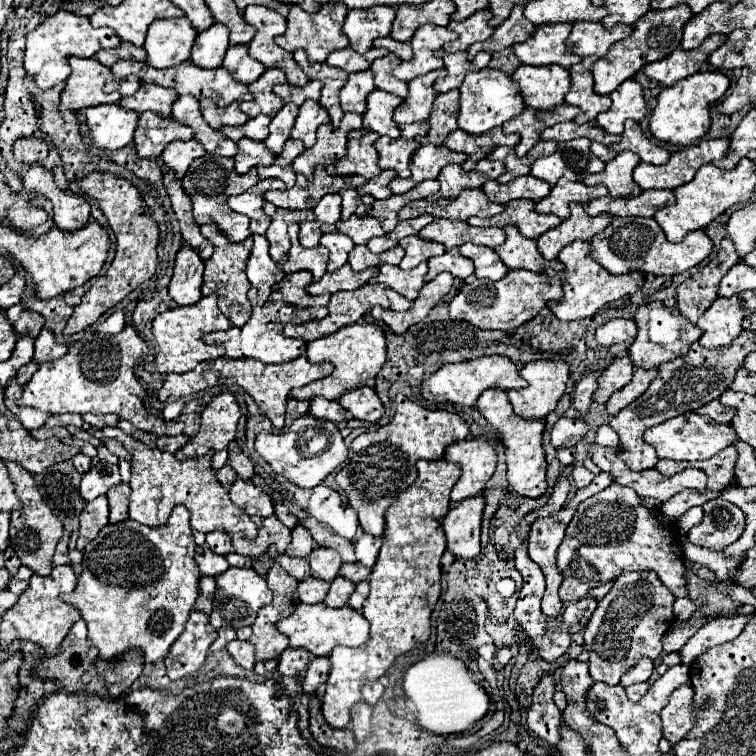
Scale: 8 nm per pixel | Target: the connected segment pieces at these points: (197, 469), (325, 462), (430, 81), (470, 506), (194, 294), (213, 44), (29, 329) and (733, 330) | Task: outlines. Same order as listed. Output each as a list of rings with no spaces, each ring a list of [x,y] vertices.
[[[106,427],[106,437],[114,437],[120,441],[132,455],[132,477],[130,477],[130,519],[140,521],[142,525],[162,525],[168,521],[170,511],[176,505],[186,505],[190,511],[190,525],[194,531],[210,533],[210,531],[226,531],[228,535],[244,533],[250,539],[256,537],[258,527],[250,521],[240,507],[230,501],[228,489],[220,485],[216,479],[216,471],[212,471],[212,451],[204,457],[194,457],[186,461],[178,461],[172,453],[164,453],[160,449],[150,449],[142,441],[122,433],[118,427]]]
[[[304,415],[296,419],[288,429],[278,431],[278,433],[262,431],[256,437],[254,445],[260,457],[264,457],[270,463],[274,473],[284,475],[286,479],[290,479],[292,483],[304,489],[324,483],[324,479],[348,459],[348,449],[344,445],[344,439],[336,423],[320,421],[312,415]]]
[[[438,69],[438,71],[432,71],[428,75],[422,75],[422,77],[412,79],[408,83],[408,87],[410,87],[408,97],[394,111],[394,121],[398,125],[414,123],[414,121],[426,121],[428,115],[430,115],[430,109],[432,109],[432,101],[436,97],[434,81],[438,77],[444,77],[444,75],[446,75],[446,71],[444,69]]]
[[[474,495],[450,509],[442,527],[448,541],[448,551],[456,557],[472,559],[480,553],[480,521],[486,501],[482,495]]]
[[[184,245],[176,255],[174,275],[170,281],[170,297],[178,305],[194,305],[200,301],[202,293],[202,273],[204,273],[204,261],[200,255],[190,247]]]
[[[214,23],[210,29],[198,33],[190,61],[198,67],[220,67],[228,47],[228,27],[224,27],[222,23]]]
[[[22,311],[18,321],[14,323],[14,329],[18,335],[32,335],[36,337],[44,327],[44,317],[40,313],[32,313],[32,311]]]
[[[718,297],[696,323],[704,331],[698,343],[708,349],[730,345],[742,333],[744,317],[746,315],[738,297]]]

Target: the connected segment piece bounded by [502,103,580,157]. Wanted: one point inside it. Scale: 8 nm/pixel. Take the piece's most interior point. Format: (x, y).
(530, 123)

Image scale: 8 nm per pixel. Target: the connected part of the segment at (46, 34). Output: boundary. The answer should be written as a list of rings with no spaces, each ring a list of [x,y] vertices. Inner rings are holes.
[[[58,11],[56,15],[50,15],[40,23],[34,31],[26,35],[26,53],[24,53],[24,67],[28,75],[36,79],[36,85],[42,89],[50,89],[70,75],[70,63],[68,57],[94,57],[100,49],[116,47],[120,43],[118,35],[110,27],[92,27],[88,17],[80,17],[68,11]]]

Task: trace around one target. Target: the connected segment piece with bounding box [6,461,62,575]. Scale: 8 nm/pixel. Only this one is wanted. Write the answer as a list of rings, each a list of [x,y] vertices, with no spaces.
[[[8,461],[8,473],[12,477],[12,483],[16,485],[16,493],[22,499],[24,507],[16,513],[12,513],[12,523],[10,523],[10,547],[16,551],[16,555],[20,557],[22,565],[30,567],[36,575],[50,575],[52,571],[52,557],[56,551],[56,545],[62,537],[62,523],[60,519],[56,519],[56,515],[50,511],[48,505],[40,503],[42,497],[38,493],[28,493],[30,489],[36,487],[34,477],[22,469],[16,461]]]

